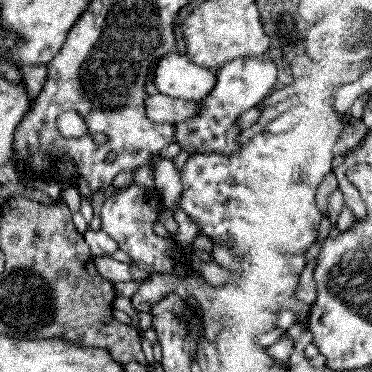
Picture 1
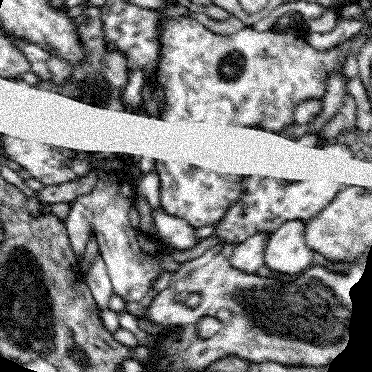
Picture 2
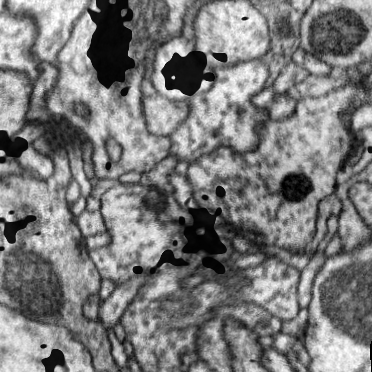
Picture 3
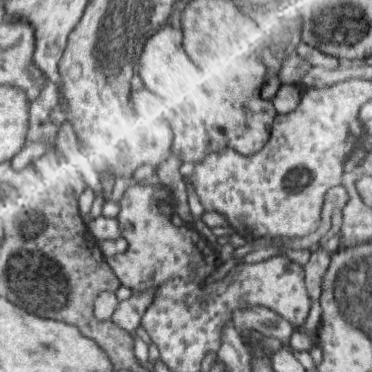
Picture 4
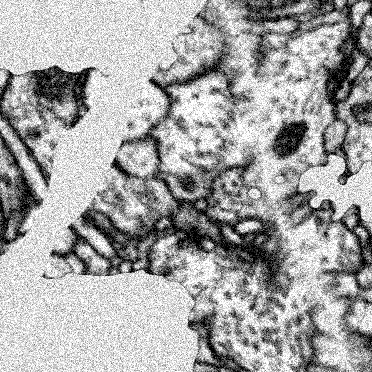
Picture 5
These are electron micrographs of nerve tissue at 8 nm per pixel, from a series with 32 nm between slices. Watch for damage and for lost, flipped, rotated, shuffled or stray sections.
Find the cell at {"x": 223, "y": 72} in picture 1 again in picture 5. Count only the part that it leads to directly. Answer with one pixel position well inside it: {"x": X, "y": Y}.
{"x": 212, "y": 133}

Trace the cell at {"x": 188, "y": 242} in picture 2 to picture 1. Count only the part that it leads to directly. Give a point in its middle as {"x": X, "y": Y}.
{"x": 167, "y": 177}

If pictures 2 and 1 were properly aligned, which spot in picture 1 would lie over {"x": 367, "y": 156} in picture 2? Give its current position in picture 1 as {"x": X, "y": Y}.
{"x": 276, "y": 50}

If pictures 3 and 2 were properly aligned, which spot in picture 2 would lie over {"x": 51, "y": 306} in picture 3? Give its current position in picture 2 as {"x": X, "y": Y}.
{"x": 14, "y": 261}

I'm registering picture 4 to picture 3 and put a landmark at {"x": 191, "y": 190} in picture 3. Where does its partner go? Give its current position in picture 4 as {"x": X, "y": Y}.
{"x": 197, "y": 190}

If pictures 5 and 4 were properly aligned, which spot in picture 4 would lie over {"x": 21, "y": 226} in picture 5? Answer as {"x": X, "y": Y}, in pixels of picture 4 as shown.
{"x": 34, "y": 160}

